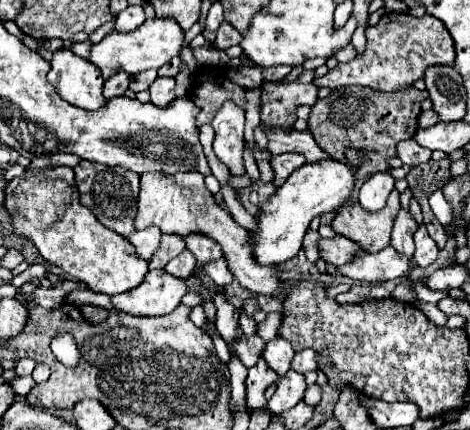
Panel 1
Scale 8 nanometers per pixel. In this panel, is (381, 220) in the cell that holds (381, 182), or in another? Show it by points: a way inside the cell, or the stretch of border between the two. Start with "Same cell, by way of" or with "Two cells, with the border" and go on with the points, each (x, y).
Two cells, with the border (359, 202), (359, 204), (366, 211), (381, 211), (386, 206), (390, 193), (395, 189)

